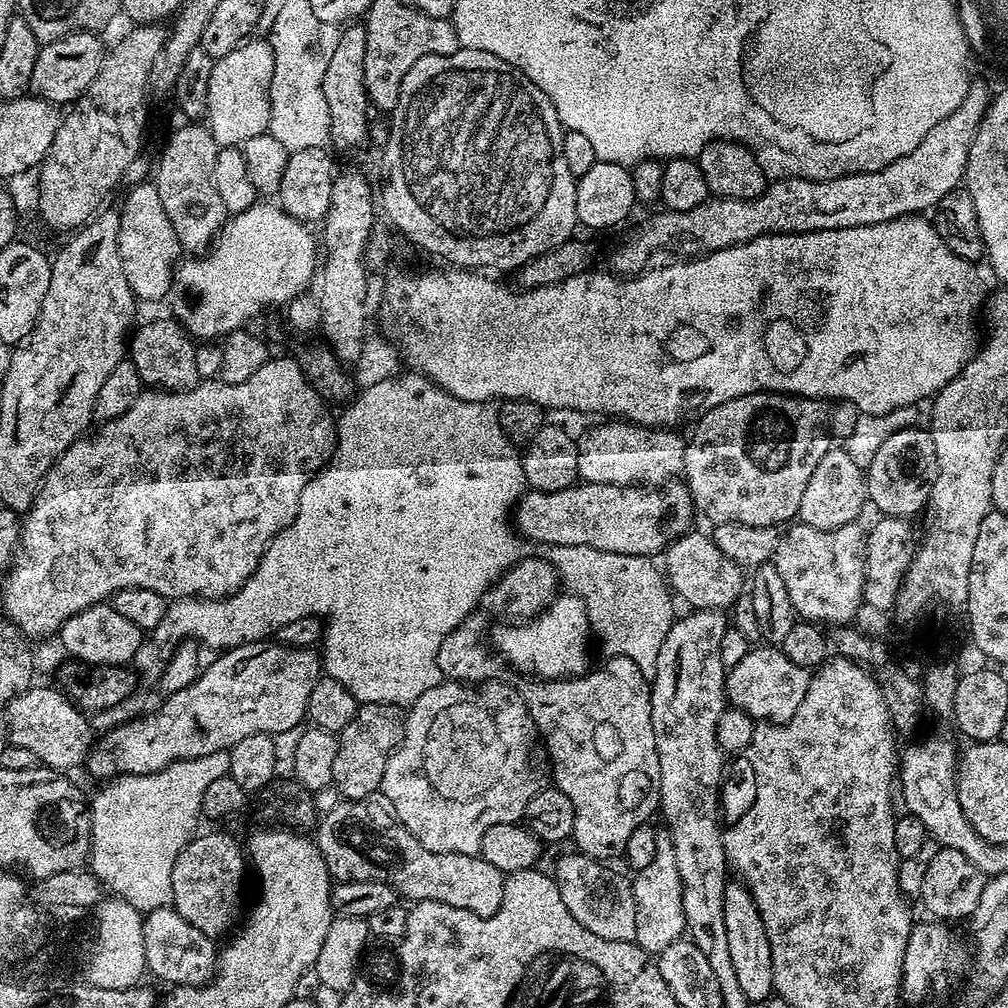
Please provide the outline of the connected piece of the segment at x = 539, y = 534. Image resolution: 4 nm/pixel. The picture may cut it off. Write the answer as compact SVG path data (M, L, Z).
M577 482L557 492L525 491L514 509L514 528L525 541L541 546L594 546L610 554L656 558L693 527L692 516L692 496L684 482L652 487Z

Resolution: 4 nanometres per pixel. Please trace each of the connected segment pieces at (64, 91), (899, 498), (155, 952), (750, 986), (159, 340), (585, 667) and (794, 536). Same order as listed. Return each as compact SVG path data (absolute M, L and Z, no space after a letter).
M71 32L43 45L38 54L38 62L34 62L34 74L30 78L31 95L57 106L68 106L75 102L84 93L86 86L94 82L98 70L102 70L106 44L100 38L94 32Z
M909 426L890 434L886 442L878 449L878 454L868 464L866 479L868 482L868 500L880 511L881 517L903 516L915 517L915 512L923 513L928 500L932 497L932 487L938 478L938 454L934 454L934 442L931 431L920 429L920 426Z
M169 906L147 913L144 921L144 963L149 973L153 972L168 986L194 984L203 986L216 975L218 948L213 937L202 934L202 930L194 930L182 914Z
M730 882L724 895L726 914L726 939L730 945L730 959L738 987L750 1002L767 1001L774 992L774 958L770 958L770 938L766 938L766 926L762 926L762 914L743 883Z
M175 319L152 320L135 329L130 336L130 359L140 375L141 385L152 390L185 392L200 383L196 362L197 341Z
M557 595L539 616L533 616L527 622L497 624L500 625L496 629L491 629L490 644L499 659L503 663L505 660L510 667L520 672L533 672L531 675L541 680L563 680L570 676L585 675L589 671L588 636L590 640L593 630L588 623L586 606L576 596Z
M799 522L781 535L774 563L782 583L790 593L790 602L797 617L821 626L848 626L853 623L856 611L864 604L864 559L866 558L866 532L859 523L847 524L838 530L814 530Z

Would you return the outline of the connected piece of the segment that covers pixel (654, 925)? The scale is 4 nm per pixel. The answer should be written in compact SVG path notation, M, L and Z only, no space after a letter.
M667 830L657 831L658 850L650 866L635 873L632 880L634 906L638 914L638 930L634 943L642 950L658 954L670 946L670 942L685 935L684 911L682 910L682 882L678 878L678 862L674 859L674 846Z

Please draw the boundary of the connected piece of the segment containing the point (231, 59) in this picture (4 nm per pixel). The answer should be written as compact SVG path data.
M264 38L249 39L216 61L214 74L210 74L206 126L219 147L234 148L243 145L246 138L268 131L273 78L274 54Z

